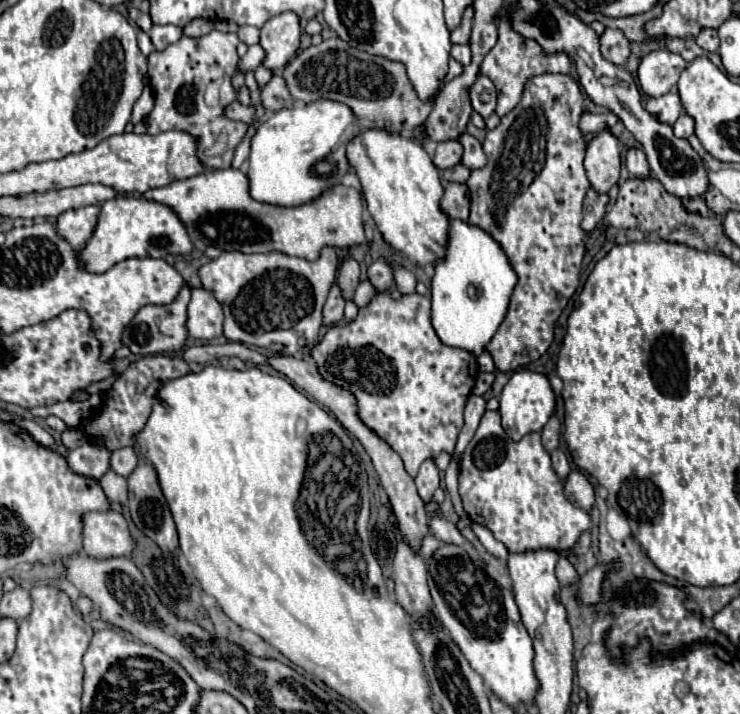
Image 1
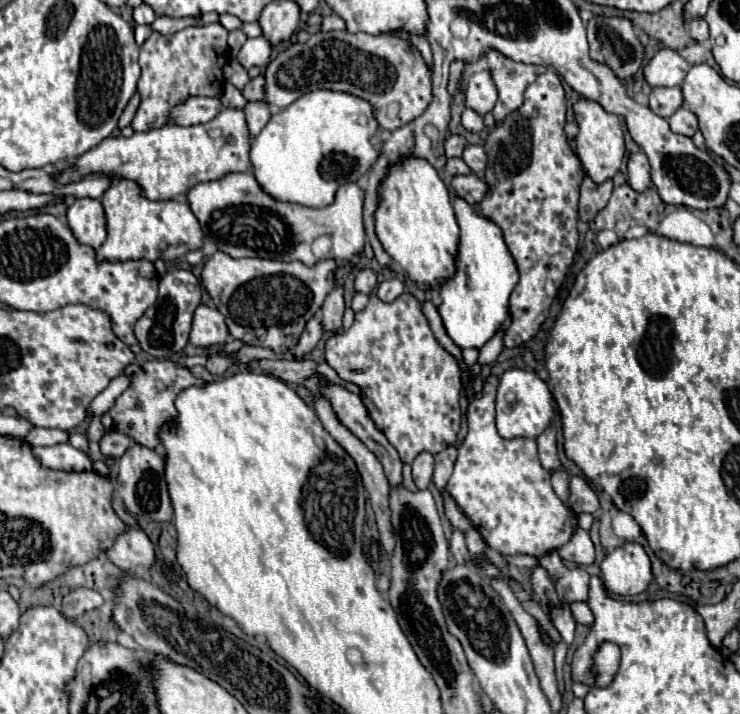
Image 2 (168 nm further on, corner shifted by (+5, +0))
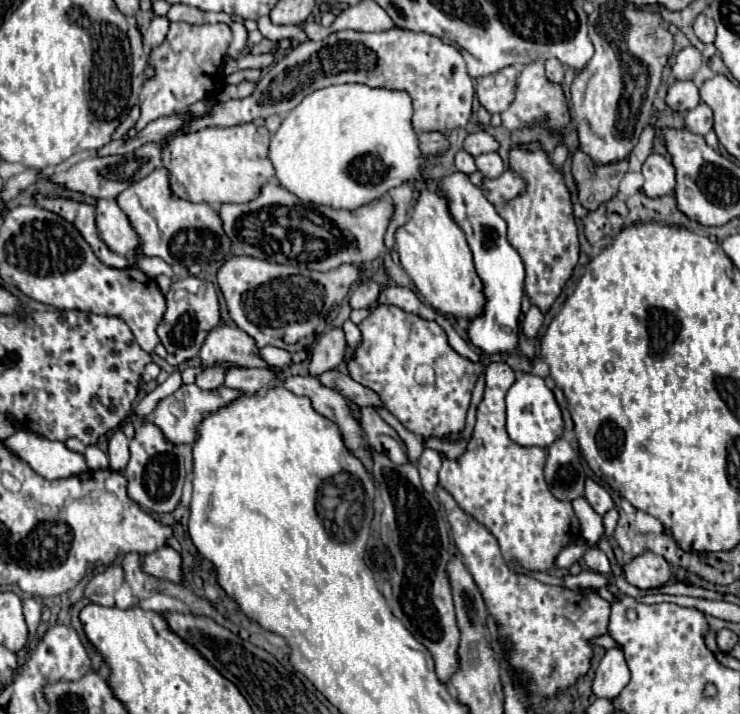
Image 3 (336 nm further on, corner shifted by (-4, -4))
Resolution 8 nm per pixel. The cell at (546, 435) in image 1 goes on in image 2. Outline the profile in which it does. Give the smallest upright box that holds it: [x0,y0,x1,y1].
[537,427,561,471]

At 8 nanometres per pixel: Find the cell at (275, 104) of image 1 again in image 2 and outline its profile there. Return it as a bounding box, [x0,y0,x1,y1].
[243,75,265,101]

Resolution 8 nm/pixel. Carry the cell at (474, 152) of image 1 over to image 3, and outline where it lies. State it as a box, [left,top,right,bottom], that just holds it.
[476,153,506,179]

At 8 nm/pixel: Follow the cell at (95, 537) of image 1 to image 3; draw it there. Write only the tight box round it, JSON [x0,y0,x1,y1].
[142,547,184,583]

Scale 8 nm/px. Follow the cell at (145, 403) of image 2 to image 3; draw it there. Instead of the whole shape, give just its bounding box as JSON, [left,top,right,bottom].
[154,383,242,445]

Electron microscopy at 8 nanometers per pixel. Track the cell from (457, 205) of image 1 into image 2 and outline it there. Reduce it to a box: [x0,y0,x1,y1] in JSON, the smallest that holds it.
[449,175,485,207]

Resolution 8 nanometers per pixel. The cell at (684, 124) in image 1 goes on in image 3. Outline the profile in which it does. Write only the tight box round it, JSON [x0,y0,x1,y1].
[686,103,712,135]

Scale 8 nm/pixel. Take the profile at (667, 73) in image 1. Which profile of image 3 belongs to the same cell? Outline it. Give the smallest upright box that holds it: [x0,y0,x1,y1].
[672,47,702,79]

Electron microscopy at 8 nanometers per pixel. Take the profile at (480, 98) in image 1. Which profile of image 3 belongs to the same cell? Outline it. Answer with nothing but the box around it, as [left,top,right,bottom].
[476,65,518,113]

